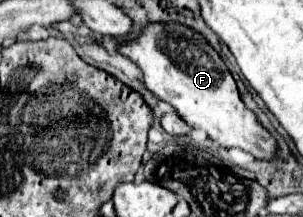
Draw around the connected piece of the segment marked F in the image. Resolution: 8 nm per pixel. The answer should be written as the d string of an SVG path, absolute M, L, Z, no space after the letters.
M176 21L148 23L136 39L122 41L118 53L140 67L144 87L172 105L190 127L204 129L218 145L240 147L256 159L272 159L276 155L276 139L246 109L222 57L192 27Z

